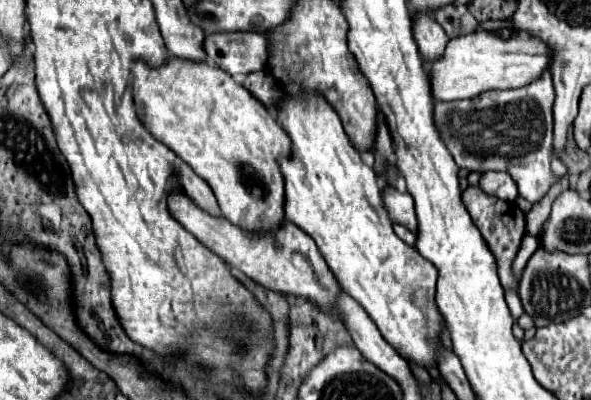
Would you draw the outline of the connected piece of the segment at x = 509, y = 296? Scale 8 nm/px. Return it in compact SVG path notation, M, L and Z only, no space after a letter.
M507 291L507 293L505 293L505 301L507 301L507 305L509 305L509 311L511 311L513 319L517 321L517 319L523 315L523 305L521 305L521 299L519 299L515 293Z

